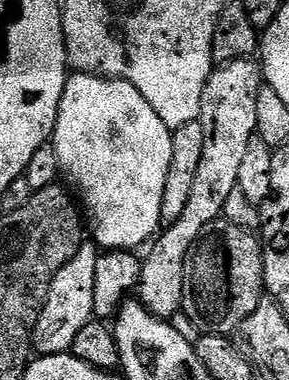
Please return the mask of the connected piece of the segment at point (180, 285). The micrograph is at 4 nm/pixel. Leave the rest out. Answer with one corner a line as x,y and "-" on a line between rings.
250,57
220,64
203,89
199,121
205,130
205,148
203,161
199,161
199,173
195,173
195,185
191,185
191,201
187,201
187,209
183,209
179,221
168,224
160,232
159,238
148,248
149,256
144,256
141,265
139,299
159,319
172,320
172,315
184,308
185,260
189,257
193,242
201,236
201,230
208,223
222,218
227,197
238,190
239,168
246,156
247,145
257,134
255,113
258,107
255,101
262,86
262,64

